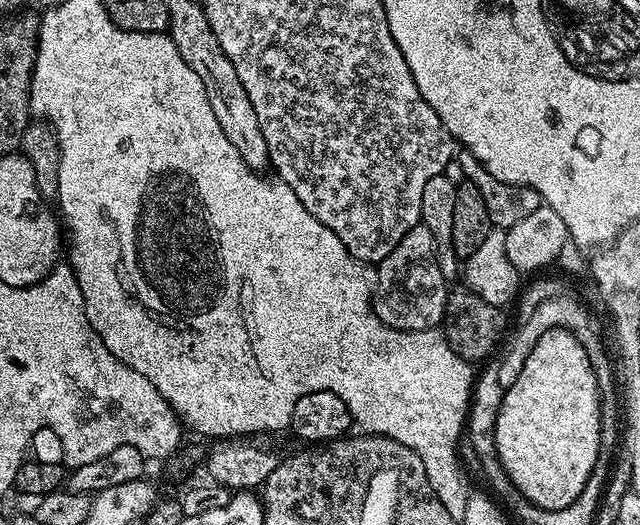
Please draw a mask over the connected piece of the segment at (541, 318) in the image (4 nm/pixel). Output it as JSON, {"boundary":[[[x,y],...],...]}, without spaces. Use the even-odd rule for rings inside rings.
{"boundary":[[[535,283],[532,285],[529,296],[522,294],[518,302],[517,315],[515,317],[515,327],[506,332],[504,341],[500,344],[497,352],[484,364],[484,371],[476,378],[474,390],[471,396],[470,411],[467,416],[467,441],[469,439],[471,447],[483,469],[487,479],[487,485],[491,491],[496,487],[503,489],[496,496],[500,499],[507,497],[513,501],[519,501],[519,497],[509,489],[507,481],[510,478],[506,471],[503,471],[501,459],[497,456],[497,446],[494,445],[494,427],[497,424],[498,411],[501,408],[503,397],[509,391],[511,385],[515,383],[515,377],[523,369],[523,361],[527,361],[531,350],[538,344],[543,333],[549,332],[555,327],[562,327],[574,335],[583,345],[587,353],[588,361],[592,365],[593,371],[597,372],[601,381],[601,387],[605,391],[605,407],[613,407],[619,401],[619,385],[617,382],[617,367],[614,360],[609,359],[607,347],[604,344],[603,325],[587,309],[571,295],[561,293],[559,284]]]}

